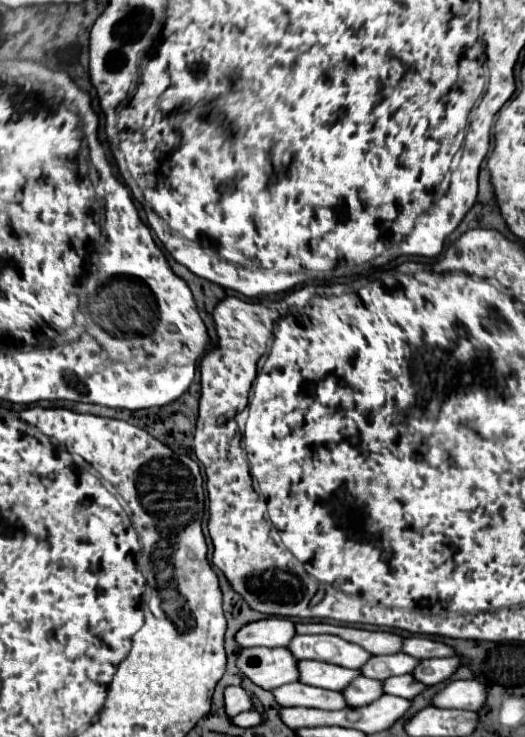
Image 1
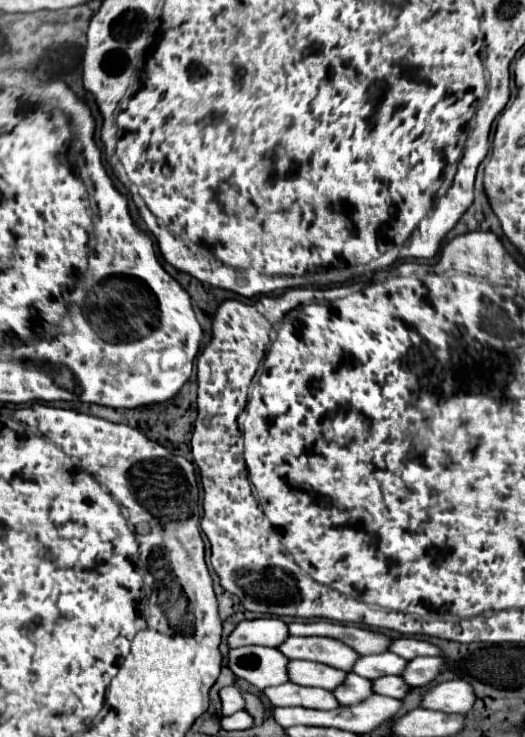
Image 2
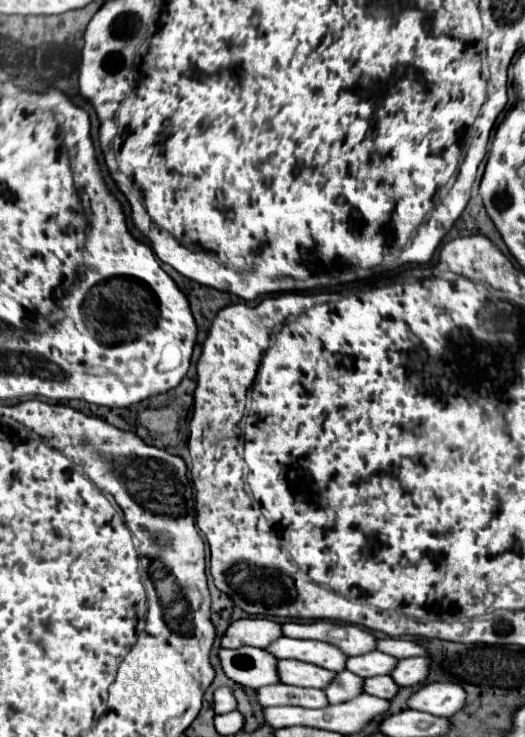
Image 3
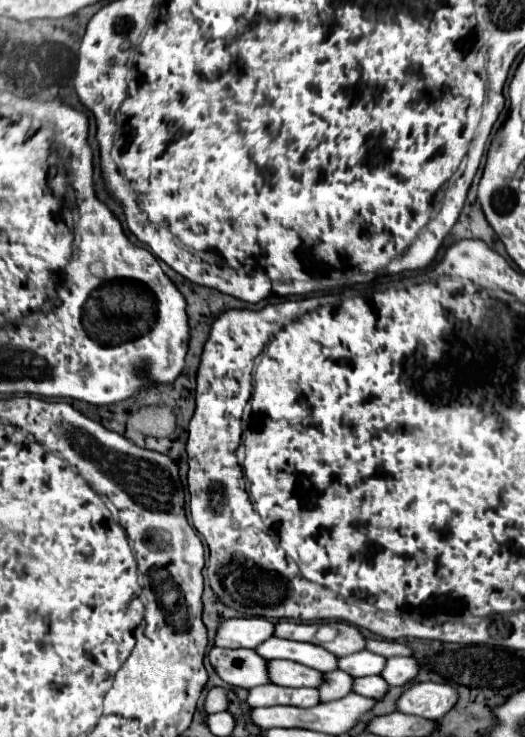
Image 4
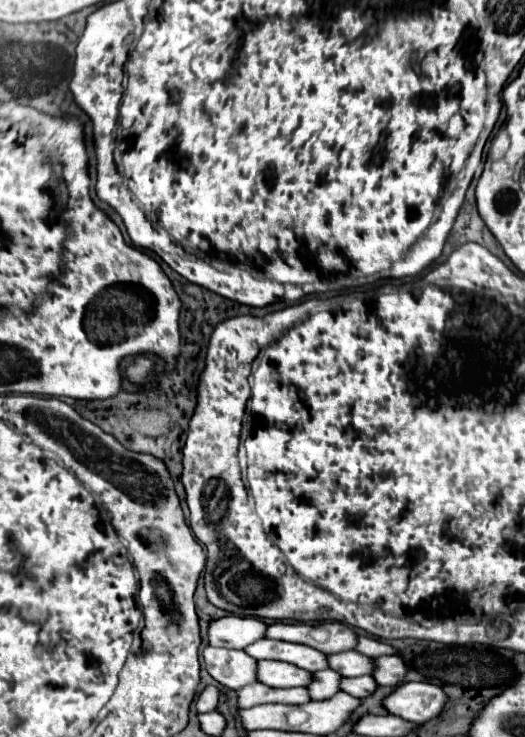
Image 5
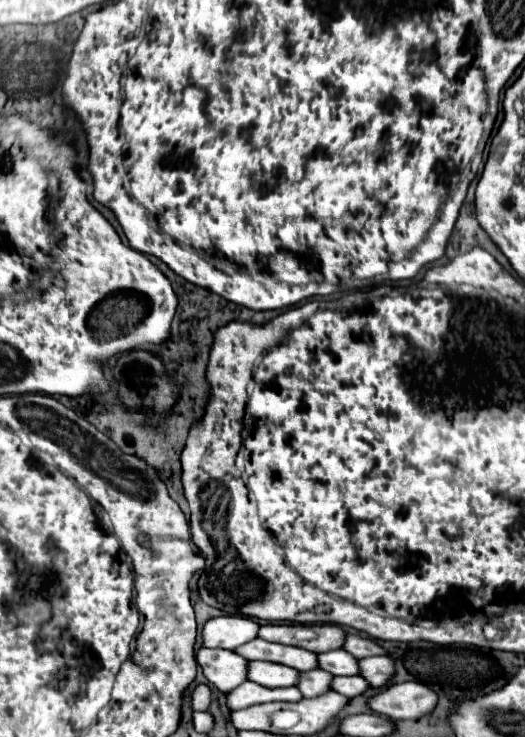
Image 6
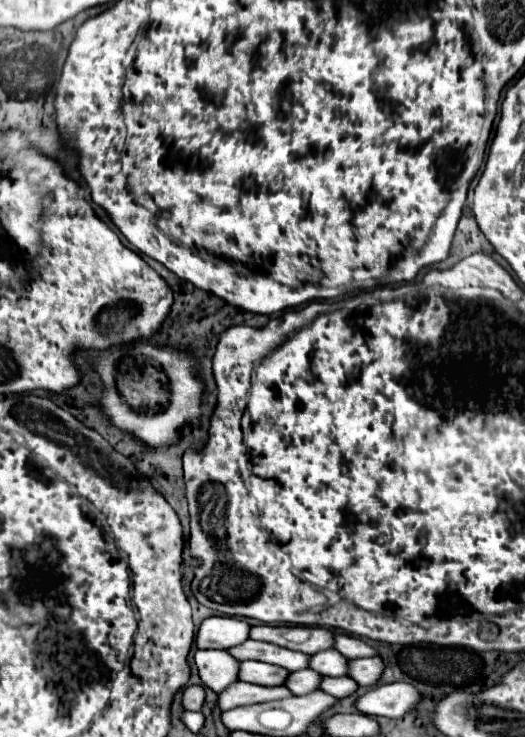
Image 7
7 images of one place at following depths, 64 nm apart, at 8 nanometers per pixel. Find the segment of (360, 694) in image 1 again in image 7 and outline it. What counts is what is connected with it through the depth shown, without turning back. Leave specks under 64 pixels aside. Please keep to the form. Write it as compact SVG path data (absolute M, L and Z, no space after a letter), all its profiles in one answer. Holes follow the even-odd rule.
M306 668L306 670L292 672L288 676L286 686L292 688L292 692L296 692L296 696L304 696L308 692L320 690L320 680L322 680L322 676L316 676L316 672L312 672L310 668Z

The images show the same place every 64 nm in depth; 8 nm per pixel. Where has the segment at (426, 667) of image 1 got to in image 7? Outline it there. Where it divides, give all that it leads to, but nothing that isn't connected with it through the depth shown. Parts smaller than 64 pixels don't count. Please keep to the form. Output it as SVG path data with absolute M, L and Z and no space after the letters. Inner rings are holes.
M380 656L358 658L358 660L350 660L348 676L354 678L360 686L376 686L376 682L384 674L384 668L386 668L386 664Z

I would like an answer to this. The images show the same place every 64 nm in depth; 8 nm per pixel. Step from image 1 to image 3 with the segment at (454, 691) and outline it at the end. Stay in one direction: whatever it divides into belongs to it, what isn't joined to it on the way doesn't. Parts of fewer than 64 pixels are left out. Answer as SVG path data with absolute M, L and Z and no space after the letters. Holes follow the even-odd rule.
M432 682L424 684L410 696L408 706L412 710L430 712L436 716L454 716L466 704L466 690L458 682ZM422 708L458 708L458 710L422 710Z

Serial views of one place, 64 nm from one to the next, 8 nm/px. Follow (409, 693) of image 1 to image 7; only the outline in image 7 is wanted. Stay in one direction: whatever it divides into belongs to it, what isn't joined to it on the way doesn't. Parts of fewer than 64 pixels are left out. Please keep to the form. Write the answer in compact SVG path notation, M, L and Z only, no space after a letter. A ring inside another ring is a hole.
M342 676L342 678L324 678L320 684L320 690L336 698L346 698L346 696L352 696L358 690L358 686L356 686L356 680L350 680L350 676Z

